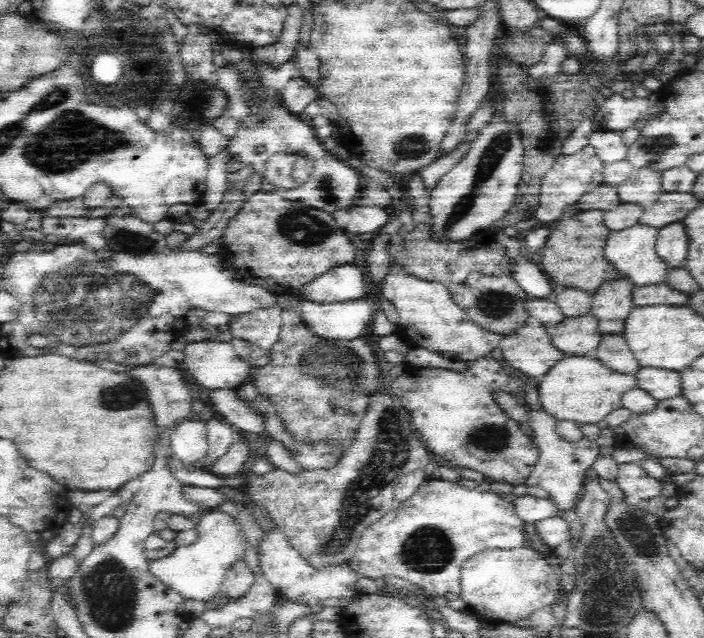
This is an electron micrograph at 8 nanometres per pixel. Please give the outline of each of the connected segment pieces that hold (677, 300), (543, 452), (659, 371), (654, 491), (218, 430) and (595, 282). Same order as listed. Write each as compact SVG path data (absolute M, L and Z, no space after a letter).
M665 281L658 284L633 285L630 296L636 306L642 306L642 304L680 305L686 304L688 300L686 294L673 289Z
M519 389L518 393L514 394L516 404L526 408L528 415L528 426L532 430L533 443L538 448L538 461L534 466L533 472L526 479L526 486L540 486L551 494L553 502L557 505L559 513L570 511L570 506L574 504L574 496L580 488L580 480L582 476L593 467L594 462L600 456L601 447L592 440L580 438L578 442L570 442L564 440L558 435L558 420L555 420L550 414L544 410L536 410L534 406L530 406L525 400L524 392Z
M640 367L634 375L637 388L652 396L656 402L681 396L681 374L666 368Z
M636 463L620 465L616 483L627 496L627 503L631 505L654 498L662 490L662 480L647 475Z
M220 420L206 421L207 454L194 464L186 465L187 470L204 471L208 466L218 461L230 449L231 444L240 440L240 434L227 422Z
M600 210L582 212L572 218L564 218L554 226L554 230L550 232L548 242L540 254L542 272L552 282L570 286L570 288L578 288L584 292L596 292L600 288L600 284L620 278L616 268L612 268L610 262L604 258L604 244L608 238L608 230L602 224L602 216Z

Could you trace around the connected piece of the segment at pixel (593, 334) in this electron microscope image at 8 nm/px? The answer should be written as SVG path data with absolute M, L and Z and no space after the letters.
M590 314L578 318L566 318L552 329L547 329L552 344L565 355L592 355L601 335L598 320Z

